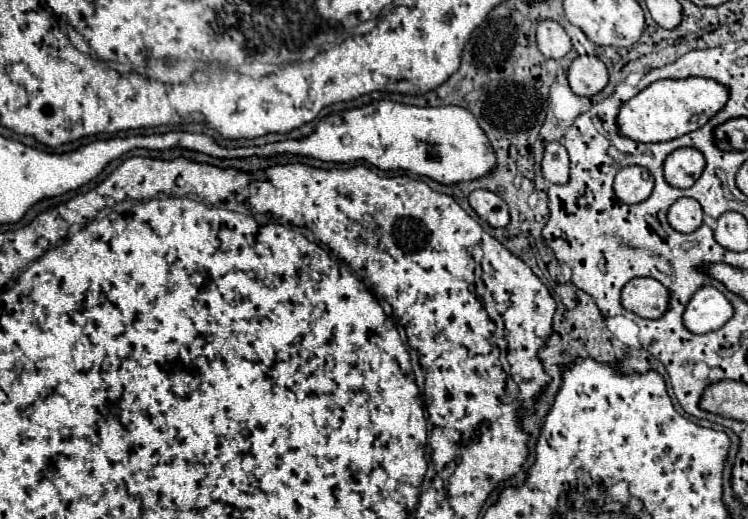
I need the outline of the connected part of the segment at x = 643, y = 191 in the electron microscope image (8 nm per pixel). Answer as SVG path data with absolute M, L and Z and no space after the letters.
M624 167L614 179L616 195L628 205L642 203L652 195L652 189L654 177L644 167Z

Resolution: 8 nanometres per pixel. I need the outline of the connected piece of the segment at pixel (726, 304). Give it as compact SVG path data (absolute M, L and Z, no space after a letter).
M702 287L686 307L684 325L692 333L710 333L720 329L732 315L732 303L716 287Z

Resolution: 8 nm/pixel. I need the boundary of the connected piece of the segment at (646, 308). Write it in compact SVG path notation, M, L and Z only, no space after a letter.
M636 277L622 289L622 307L646 319L660 319L668 301L670 291L652 277Z

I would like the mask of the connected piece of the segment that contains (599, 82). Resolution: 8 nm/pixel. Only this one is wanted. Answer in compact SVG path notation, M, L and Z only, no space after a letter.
M582 55L572 61L570 71L568 71L568 81L576 95L592 97L606 87L608 71L606 71L606 65L598 57Z

